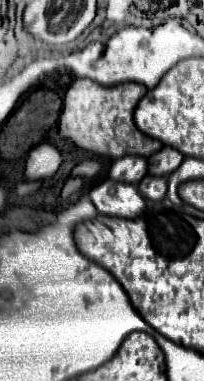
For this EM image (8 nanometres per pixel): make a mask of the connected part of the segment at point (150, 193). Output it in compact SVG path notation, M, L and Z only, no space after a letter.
M145 176L139 182L139 192L151 202L163 202L165 196L167 196L167 178Z

